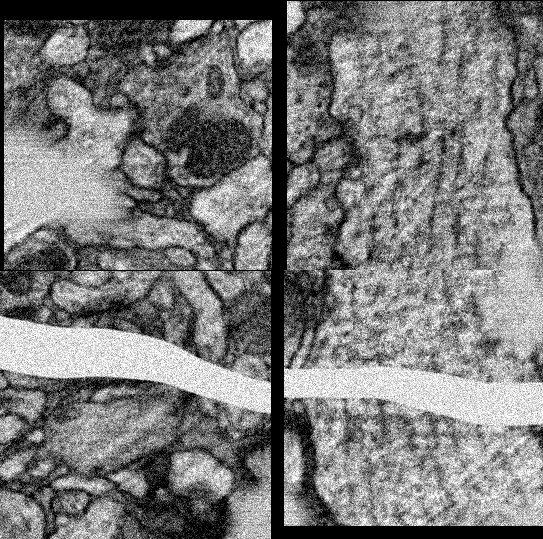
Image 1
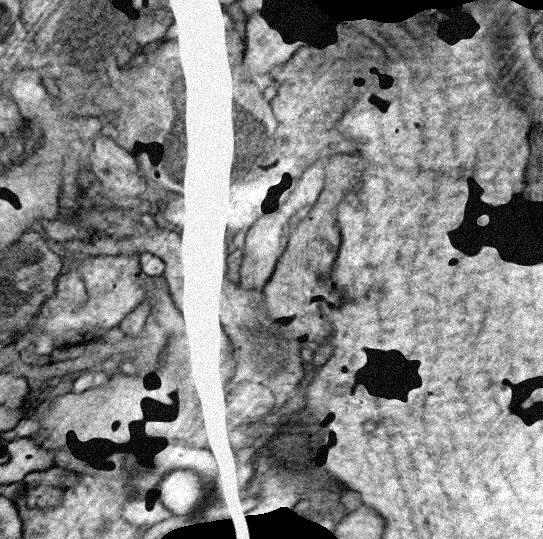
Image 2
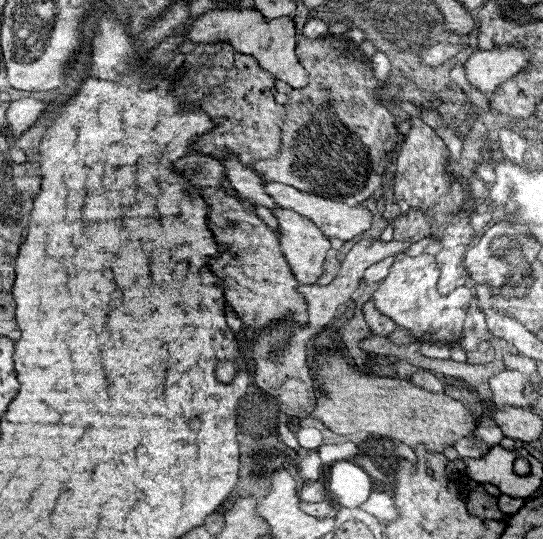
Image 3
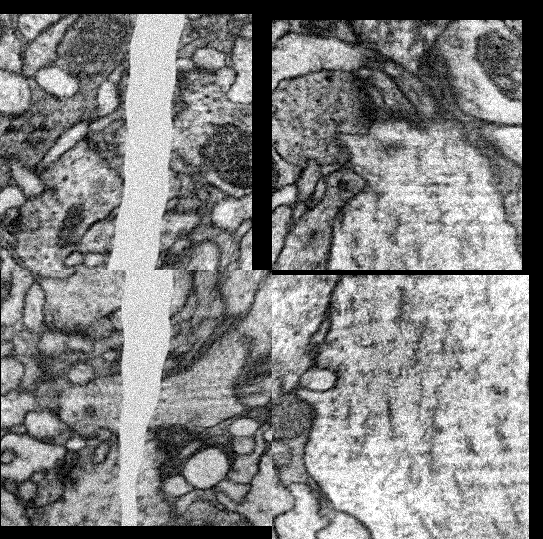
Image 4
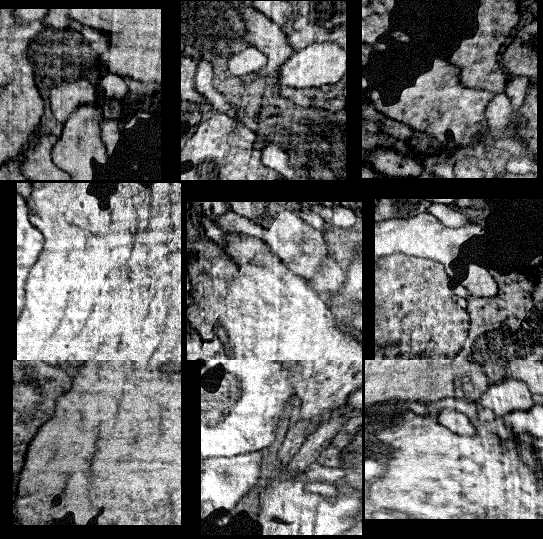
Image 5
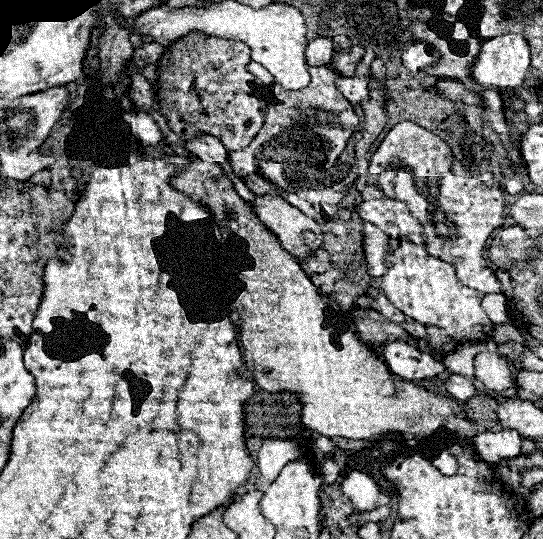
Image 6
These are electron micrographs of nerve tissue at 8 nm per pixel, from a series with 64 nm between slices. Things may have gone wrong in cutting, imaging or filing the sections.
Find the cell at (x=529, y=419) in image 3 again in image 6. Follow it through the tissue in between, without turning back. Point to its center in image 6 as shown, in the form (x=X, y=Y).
(x=517, y=415)

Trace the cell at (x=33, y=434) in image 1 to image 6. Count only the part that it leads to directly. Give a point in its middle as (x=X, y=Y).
(x=490, y=447)

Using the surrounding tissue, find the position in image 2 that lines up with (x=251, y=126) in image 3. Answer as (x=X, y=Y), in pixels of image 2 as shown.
(x=305, y=120)

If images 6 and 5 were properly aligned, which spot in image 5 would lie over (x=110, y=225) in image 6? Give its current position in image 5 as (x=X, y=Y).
(x=106, y=402)

